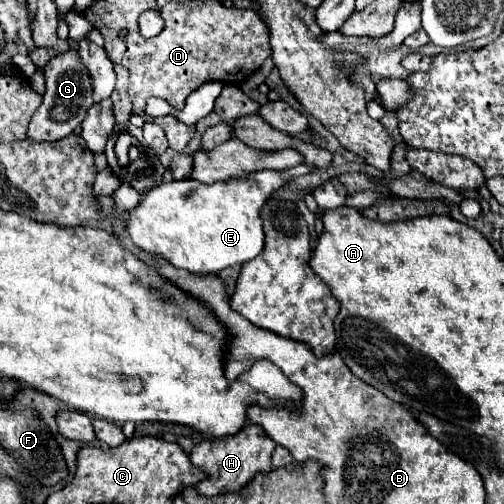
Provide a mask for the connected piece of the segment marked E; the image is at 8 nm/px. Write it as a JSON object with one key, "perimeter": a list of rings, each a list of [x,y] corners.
{"perimeter":[[[300,164],[292,170],[272,170],[272,172],[258,172],[258,174],[248,174],[245,178],[232,178],[228,181],[214,182],[212,186],[206,186],[196,180],[172,180],[164,182],[156,188],[152,188],[144,200],[130,212],[128,218],[128,234],[134,246],[148,254],[158,254],[164,260],[168,260],[174,268],[186,270],[190,274],[216,274],[228,266],[234,264],[244,264],[252,258],[256,258],[262,252],[264,246],[264,230],[262,230],[262,220],[260,220],[260,208],[266,202],[266,198],[278,190],[282,184],[286,184],[294,176],[304,176],[310,174],[312,166]]]}

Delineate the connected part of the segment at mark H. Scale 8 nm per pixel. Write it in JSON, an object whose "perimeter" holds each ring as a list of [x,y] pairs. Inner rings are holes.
{"perimeter":[[[248,424],[248,426],[244,426],[234,436],[224,436],[220,440],[202,440],[190,452],[190,460],[194,464],[198,464],[200,468],[204,468],[210,474],[210,478],[204,480],[204,482],[198,482],[196,490],[202,496],[216,496],[220,492],[222,494],[226,494],[226,492],[238,492],[256,474],[268,474],[272,470],[270,456],[272,456],[274,448],[276,448],[276,442],[258,424]]]}

